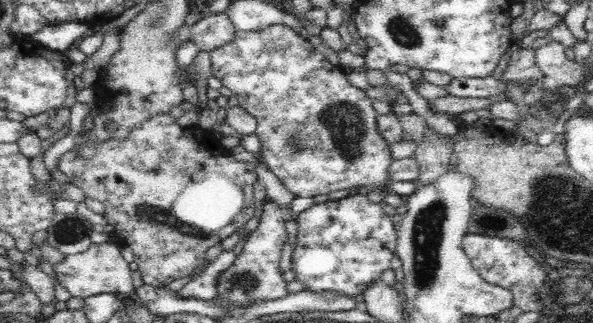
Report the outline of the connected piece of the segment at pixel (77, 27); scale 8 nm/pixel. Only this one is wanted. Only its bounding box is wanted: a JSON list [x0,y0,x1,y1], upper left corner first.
[31,22,89,53]

